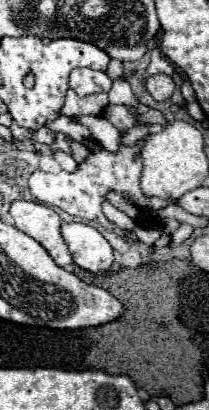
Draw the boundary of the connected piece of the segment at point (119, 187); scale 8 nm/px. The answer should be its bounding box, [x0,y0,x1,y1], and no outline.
[28,142,168,228]

